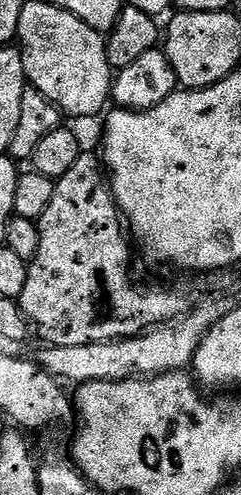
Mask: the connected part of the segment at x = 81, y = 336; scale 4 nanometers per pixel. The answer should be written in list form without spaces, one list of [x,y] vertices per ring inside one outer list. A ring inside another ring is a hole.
[[[82,151],[77,162],[72,165],[71,171],[67,171],[67,175],[56,178],[53,194],[51,195],[51,203],[47,206],[47,211],[43,211],[43,215],[36,222],[37,230],[39,231],[39,251],[35,251],[33,260],[29,262],[27,284],[23,287],[23,295],[19,298],[19,304],[21,306],[21,314],[25,316],[25,320],[35,330],[36,336],[38,333],[45,340],[44,344],[46,346],[83,347],[91,343],[122,341],[125,337],[137,337],[140,333],[146,333],[148,329],[152,329],[154,325],[162,325],[168,321],[174,321],[176,317],[183,317],[190,312],[189,297],[183,290],[140,289],[133,282],[133,277],[129,274],[129,260],[133,257],[132,251],[129,250],[131,241],[127,236],[127,229],[123,224],[121,211],[117,208],[117,201],[113,198],[113,191],[110,189],[106,174],[103,172],[102,158],[98,154],[96,157],[95,154],[89,153],[89,151]]]

